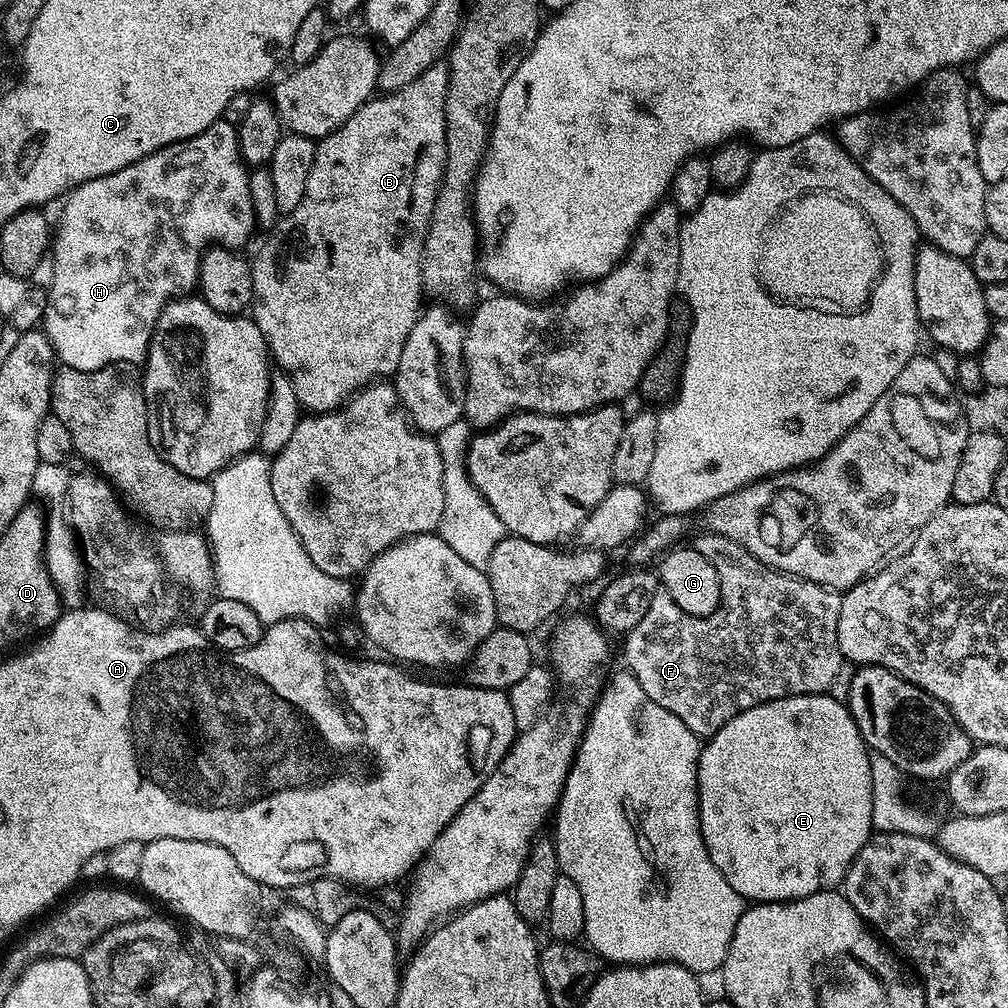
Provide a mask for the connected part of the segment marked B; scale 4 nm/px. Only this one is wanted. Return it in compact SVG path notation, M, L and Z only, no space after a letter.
M441 62L430 66L430 70L426 70L426 74L422 74L422 78L418 78L414 82L410 82L410 86L404 86L402 90L397 92L389 92L387 94L377 95L371 100L367 100L358 110L354 110L354 114L350 114L348 119L341 128L334 130L316 145L316 153L314 154L314 162L310 166L310 178L306 178L306 194L302 194L302 202L298 202L298 206L294 206L294 210L287 213L271 229L268 241L260 248L256 260L251 261L252 281L254 282L254 294L252 295L252 307L250 309L250 318L258 326L258 330L262 330L264 340L268 344L268 350L271 359L280 366L279 371L283 375L290 378L290 382L294 382L294 394L298 394L298 402L301 409L307 410L312 414L323 414L325 412L335 412L345 402L352 399L361 388L367 388L377 378L388 378L395 373L398 362L402 358L402 346L406 346L406 338L410 338L410 330L414 330L416 320L422 311L422 303L420 304L420 296L425 295L424 283L422 282L422 270L420 263L422 262L422 254L424 253L424 243L426 242L426 234L430 226L430 218L434 214L434 202L436 195L440 189L440 179L444 176L444 163L446 162L446 94L448 93L448 66L447 63Z

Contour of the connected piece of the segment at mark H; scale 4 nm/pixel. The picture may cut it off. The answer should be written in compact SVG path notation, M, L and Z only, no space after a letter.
M221 118L211 124L202 134L180 140L176 144L166 146L114 174L106 174L102 178L87 180L84 184L77 184L67 193L63 201L64 209L60 212L60 225L55 225L54 235L50 243L50 259L53 262L53 280L46 291L48 305L44 311L42 331L52 343L57 361L65 368L77 368L83 372L93 372L99 368L106 368L118 362L130 362L137 366L143 365L148 358L148 344L156 329L158 318L162 310L171 300L178 300L189 295L197 287L200 278L200 259L213 246L243 249L243 244L252 236L252 228L257 227L254 206L250 202L250 186L248 185L249 169L244 159L240 157L240 142L237 125L229 124Z

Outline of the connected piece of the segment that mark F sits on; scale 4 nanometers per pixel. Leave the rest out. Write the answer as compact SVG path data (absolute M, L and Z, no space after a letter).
M709 532L702 534L692 542L692 547L702 554L717 571L720 579L720 604L717 609L705 618L692 617L680 610L665 594L657 594L650 602L645 617L623 637L622 641L624 641L624 660L628 663L625 664L627 671L632 672L634 678L638 678L638 686L642 686L646 698L650 698L655 704L662 706L662 710L670 710L670 714L682 718L682 722L686 722L686 726L690 726L690 730L695 736L707 738L713 736L718 730L722 730L722 726L726 726L726 722L730 722L730 718L759 704L765 704L771 700L781 700L787 696L814 696L829 691L836 676L842 671L842 657L838 650L838 614L840 613L841 593L831 588L823 588L821 584L815 584L797 576L787 576L785 572L777 572L776 569L768 567L758 558L754 558L733 540L727 540L725 536Z

